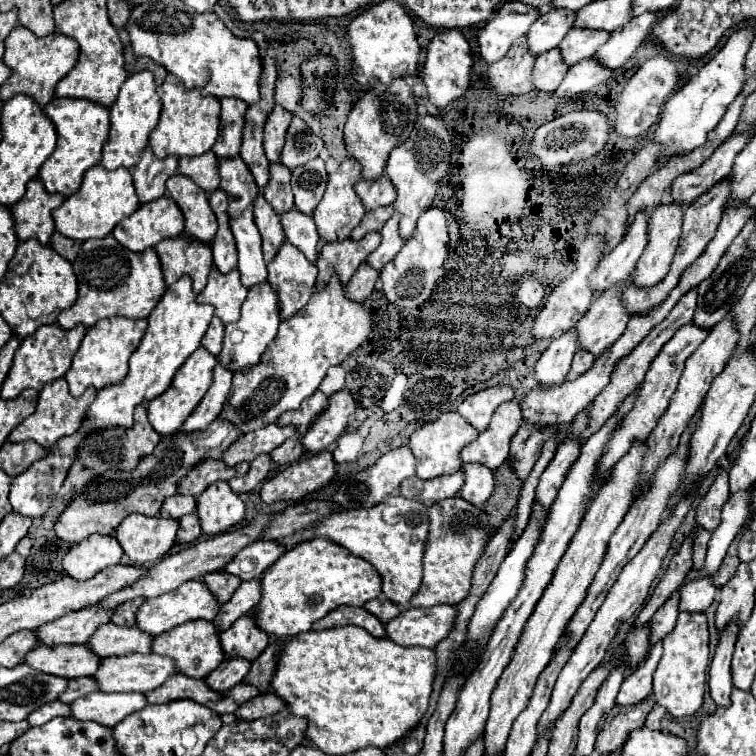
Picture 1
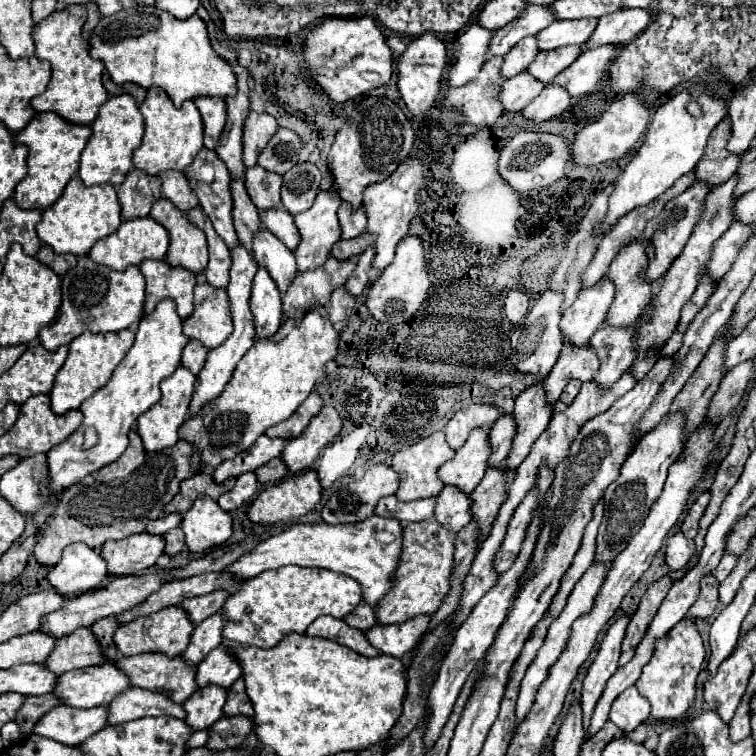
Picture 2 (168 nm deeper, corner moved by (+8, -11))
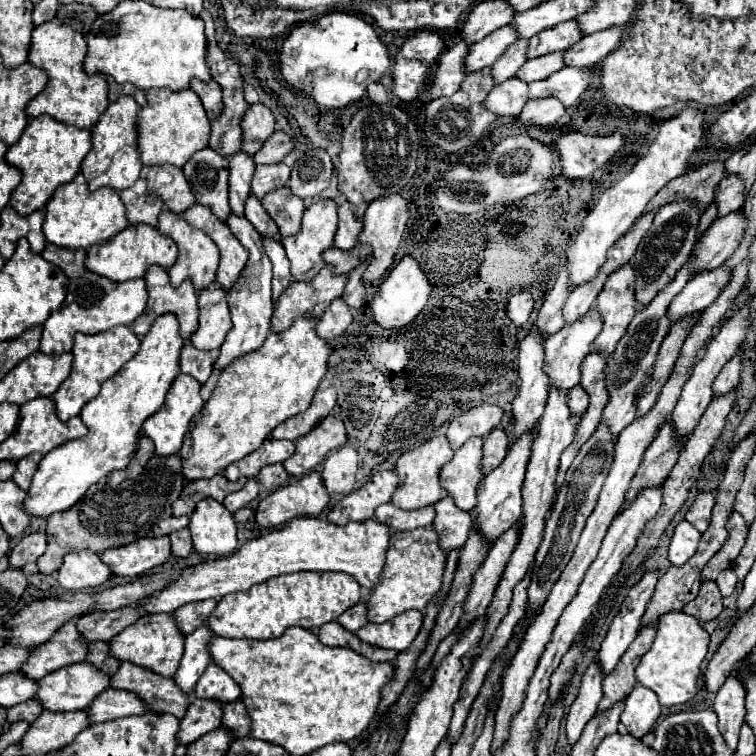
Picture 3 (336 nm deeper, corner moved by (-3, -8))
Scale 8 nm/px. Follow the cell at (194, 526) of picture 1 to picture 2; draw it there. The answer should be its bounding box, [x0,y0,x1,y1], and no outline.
[164,528,186,556]

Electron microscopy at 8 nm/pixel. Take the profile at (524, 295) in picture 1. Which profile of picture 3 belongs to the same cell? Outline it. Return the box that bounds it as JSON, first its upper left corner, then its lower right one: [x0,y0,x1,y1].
[507,291,535,327]

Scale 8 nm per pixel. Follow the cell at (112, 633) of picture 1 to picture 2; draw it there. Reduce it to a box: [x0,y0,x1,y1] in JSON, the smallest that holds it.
[44,628,106,674]

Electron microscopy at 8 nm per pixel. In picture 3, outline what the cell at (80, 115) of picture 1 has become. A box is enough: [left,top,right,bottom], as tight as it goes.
[7,117,91,215]

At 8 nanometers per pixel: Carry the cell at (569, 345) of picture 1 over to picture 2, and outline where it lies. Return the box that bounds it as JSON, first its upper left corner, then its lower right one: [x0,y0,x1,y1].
[502,386,552,472]

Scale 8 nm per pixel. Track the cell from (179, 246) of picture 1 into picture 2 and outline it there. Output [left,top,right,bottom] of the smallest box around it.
[140,260,196,320]

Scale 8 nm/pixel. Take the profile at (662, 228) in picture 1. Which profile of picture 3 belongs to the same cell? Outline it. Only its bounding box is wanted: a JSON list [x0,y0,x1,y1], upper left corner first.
[595,263,637,353]

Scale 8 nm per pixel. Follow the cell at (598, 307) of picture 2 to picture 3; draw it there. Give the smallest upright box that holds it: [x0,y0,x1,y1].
[545,307,603,389]

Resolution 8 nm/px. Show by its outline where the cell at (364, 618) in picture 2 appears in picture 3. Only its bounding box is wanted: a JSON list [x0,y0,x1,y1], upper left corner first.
[337,601,369,633]

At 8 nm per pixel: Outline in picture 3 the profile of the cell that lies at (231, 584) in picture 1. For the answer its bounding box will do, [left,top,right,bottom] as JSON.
[173,601,217,635]

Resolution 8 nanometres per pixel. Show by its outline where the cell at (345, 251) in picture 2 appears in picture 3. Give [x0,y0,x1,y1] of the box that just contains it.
[323,247,359,275]

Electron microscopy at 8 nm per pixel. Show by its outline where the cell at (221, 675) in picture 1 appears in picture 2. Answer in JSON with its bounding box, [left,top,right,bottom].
[184,684,226,730]

